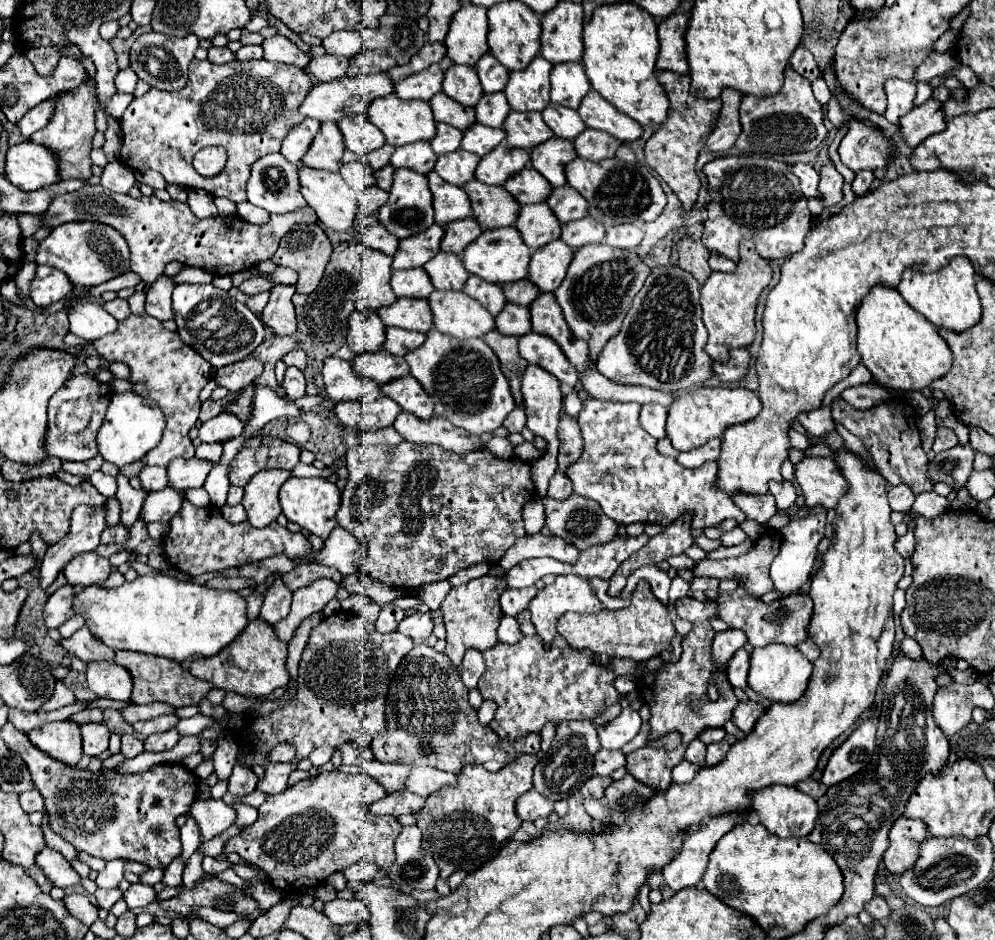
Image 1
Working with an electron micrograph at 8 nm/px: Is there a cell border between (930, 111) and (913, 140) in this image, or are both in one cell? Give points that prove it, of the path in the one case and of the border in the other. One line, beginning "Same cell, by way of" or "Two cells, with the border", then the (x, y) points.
Same cell, by way of (926, 126)

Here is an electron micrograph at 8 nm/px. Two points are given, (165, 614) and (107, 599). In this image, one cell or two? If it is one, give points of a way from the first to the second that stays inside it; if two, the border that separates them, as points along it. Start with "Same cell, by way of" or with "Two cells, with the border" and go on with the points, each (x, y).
Same cell, by way of (136, 619)

